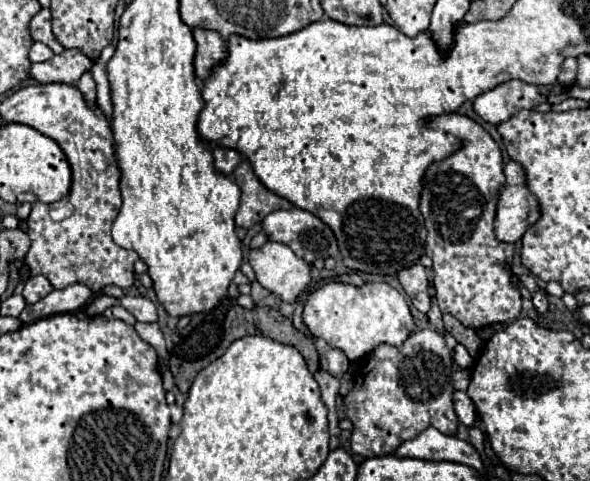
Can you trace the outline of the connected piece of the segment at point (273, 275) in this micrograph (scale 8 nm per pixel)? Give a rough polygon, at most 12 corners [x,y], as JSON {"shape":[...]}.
{"shape":[[283,243],[249,251],[257,281],[295,303],[311,265]]}

